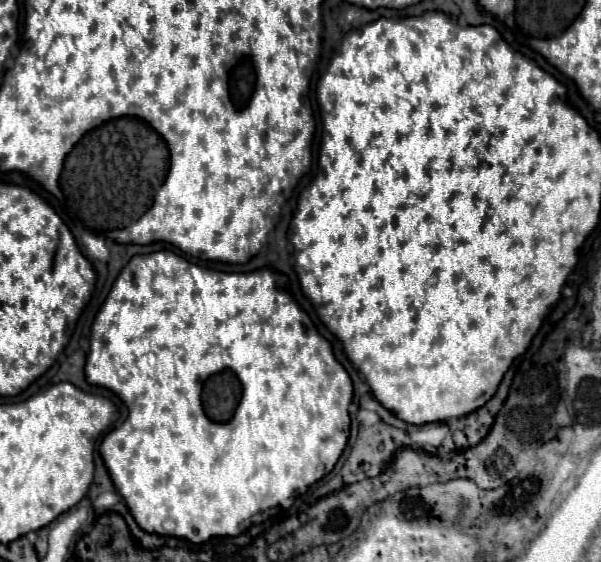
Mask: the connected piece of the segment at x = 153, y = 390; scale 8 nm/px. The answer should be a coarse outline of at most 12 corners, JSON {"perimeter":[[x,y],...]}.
{"perimeter":[[122,269],[84,369],[144,531],[334,469],[352,381],[276,273]]}

